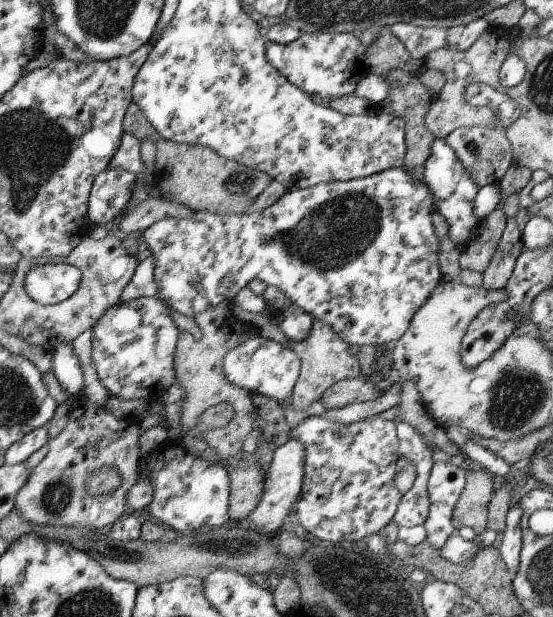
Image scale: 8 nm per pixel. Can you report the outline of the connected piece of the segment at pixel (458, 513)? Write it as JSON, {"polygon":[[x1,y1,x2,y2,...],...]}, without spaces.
{"polygon":[[485,469,467,471,465,486,453,509,455,528,471,527,477,536,487,531,488,504,493,495,493,474]]}

